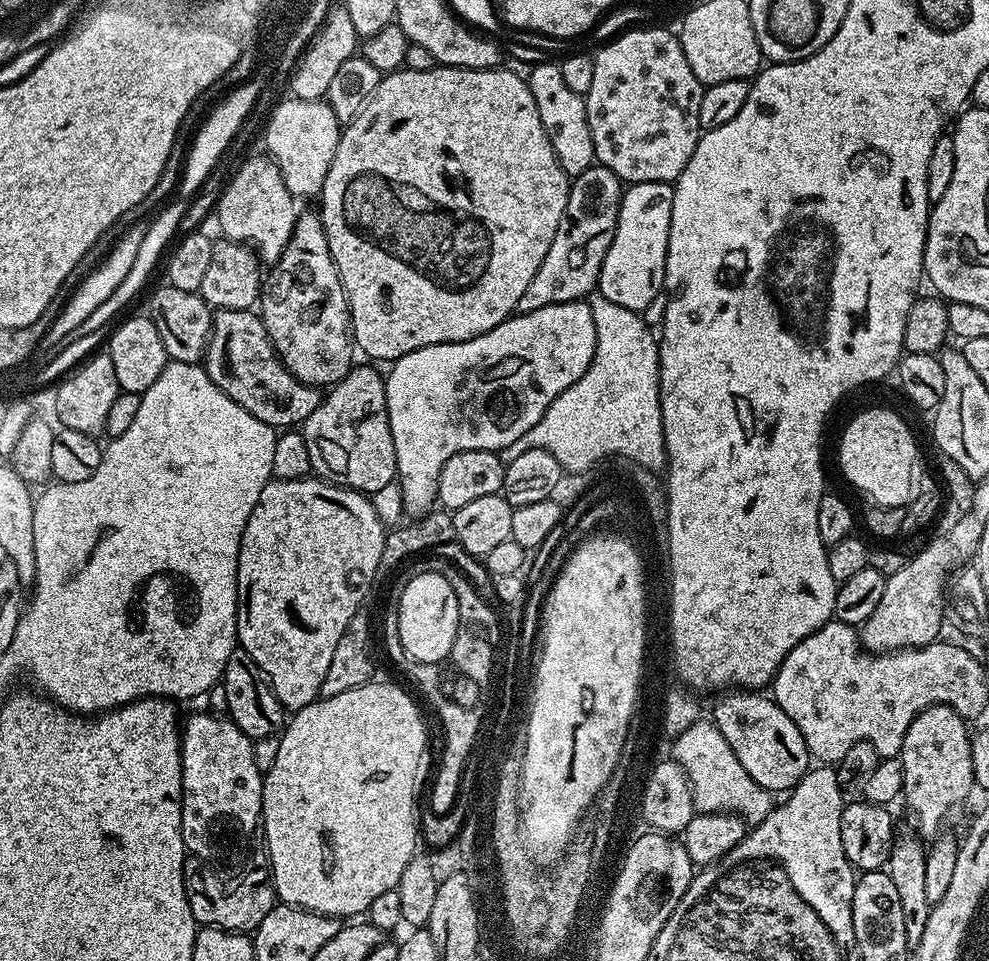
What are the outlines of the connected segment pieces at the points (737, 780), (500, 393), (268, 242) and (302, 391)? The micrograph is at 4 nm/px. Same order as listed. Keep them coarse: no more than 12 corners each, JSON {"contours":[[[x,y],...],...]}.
{"contours":[[[713,721],[675,737],[699,813],[752,826],[773,795],[746,774]],[[587,299],[391,361],[400,500],[518,442],[590,366]],[[252,156],[214,211],[223,239],[275,265],[297,201],[278,166]],[[252,310],[213,315],[202,367],[277,430],[318,410]]]}

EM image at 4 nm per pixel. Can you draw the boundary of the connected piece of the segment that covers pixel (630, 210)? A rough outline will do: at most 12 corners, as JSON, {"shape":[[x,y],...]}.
{"shape":[[672,184],[624,189],[599,295],[643,313],[664,287]]}

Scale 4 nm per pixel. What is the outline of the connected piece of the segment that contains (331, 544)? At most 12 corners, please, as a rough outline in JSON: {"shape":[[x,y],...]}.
{"shape":[[273,479],[246,522],[236,638],[305,708],[378,580],[369,497]]}

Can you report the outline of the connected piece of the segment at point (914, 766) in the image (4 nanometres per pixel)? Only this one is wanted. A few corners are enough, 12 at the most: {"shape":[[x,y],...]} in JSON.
{"shape":[[935,704],[906,730],[902,800],[941,835],[971,792],[965,717]]}

